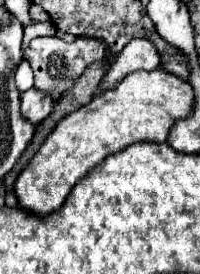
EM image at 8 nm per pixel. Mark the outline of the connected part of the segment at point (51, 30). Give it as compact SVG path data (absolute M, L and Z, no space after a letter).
M34 22L24 27L24 37L22 42L22 54L27 45L34 37L38 36L54 36L57 29L53 22Z

